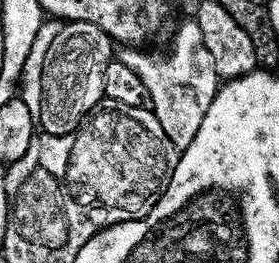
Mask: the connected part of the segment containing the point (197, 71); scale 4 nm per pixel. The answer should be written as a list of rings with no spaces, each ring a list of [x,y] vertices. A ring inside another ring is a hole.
[[[188,19],[177,27],[172,37],[172,50],[165,57],[144,51],[140,47],[120,47],[115,50],[114,57],[126,63],[126,67],[146,83],[152,116],[164,123],[171,117],[204,117],[218,88],[218,74],[210,51],[206,51],[202,27],[198,27],[195,19]]]

